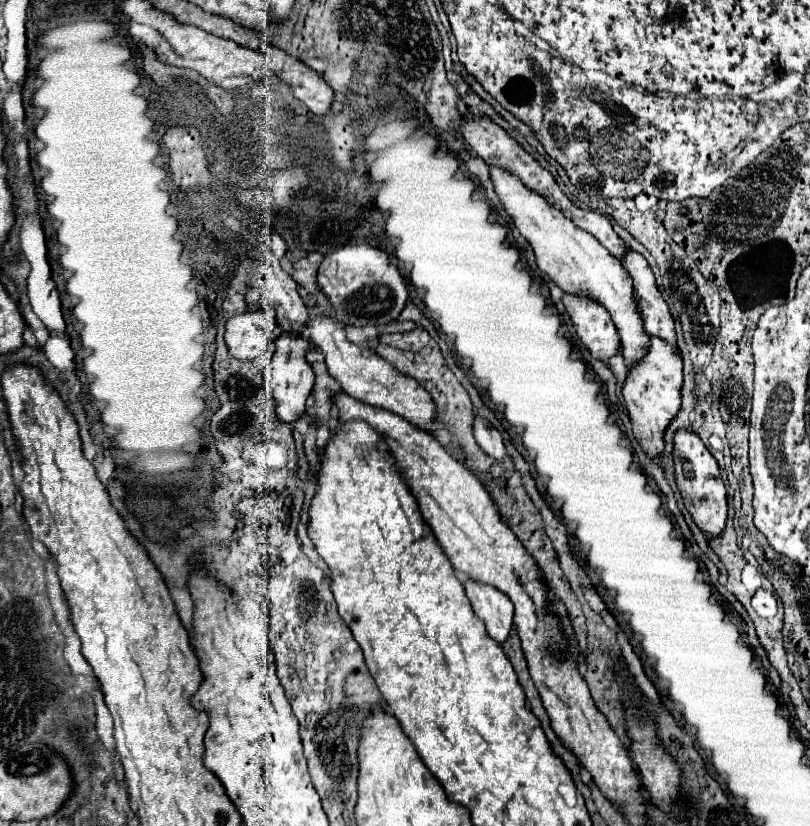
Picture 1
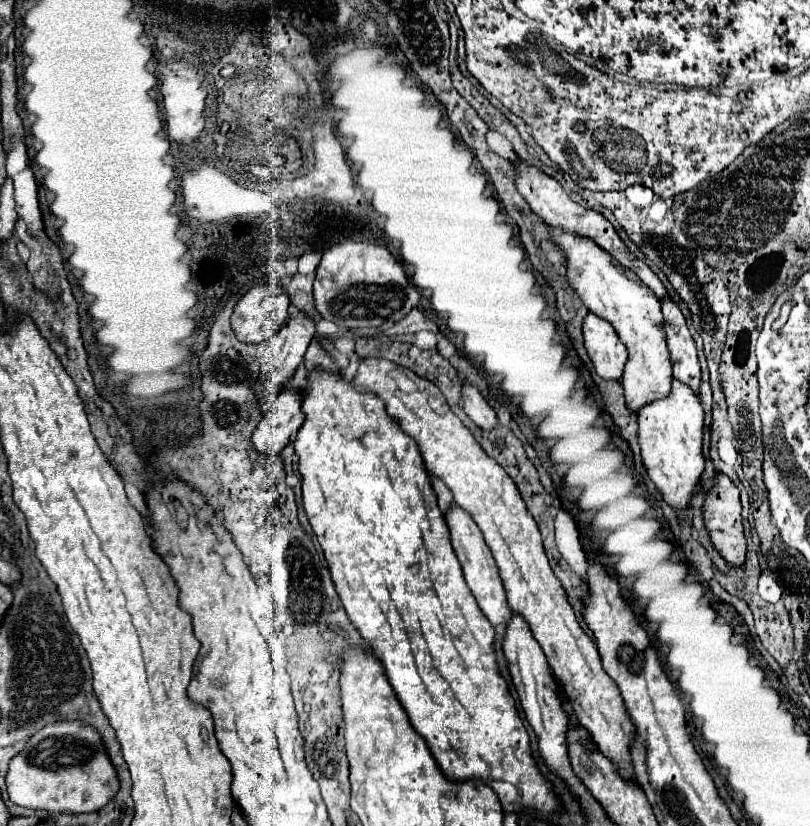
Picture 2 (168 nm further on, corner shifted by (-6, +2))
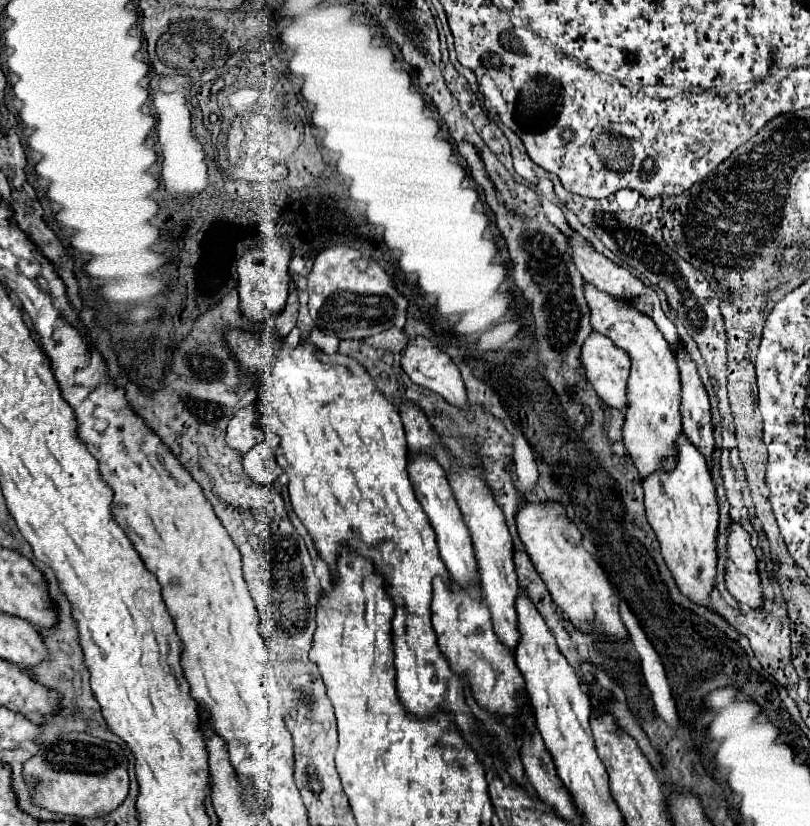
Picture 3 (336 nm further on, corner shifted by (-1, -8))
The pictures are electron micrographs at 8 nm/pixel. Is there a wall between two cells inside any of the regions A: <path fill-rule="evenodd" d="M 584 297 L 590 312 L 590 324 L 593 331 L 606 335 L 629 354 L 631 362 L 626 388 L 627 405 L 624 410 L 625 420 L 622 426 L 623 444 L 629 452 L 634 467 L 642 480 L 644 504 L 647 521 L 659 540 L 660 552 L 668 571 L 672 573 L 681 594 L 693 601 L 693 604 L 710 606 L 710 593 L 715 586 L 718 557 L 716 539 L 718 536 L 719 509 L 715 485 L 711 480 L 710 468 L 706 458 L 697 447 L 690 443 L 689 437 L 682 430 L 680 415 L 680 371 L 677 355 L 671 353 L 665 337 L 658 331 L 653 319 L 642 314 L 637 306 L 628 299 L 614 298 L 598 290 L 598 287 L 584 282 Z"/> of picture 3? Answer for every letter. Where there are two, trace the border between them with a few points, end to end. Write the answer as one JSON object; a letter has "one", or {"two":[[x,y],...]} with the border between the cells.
{"A":{"two":[[682,430],[675,440],[673,466],[669,469],[658,468],[653,470],[642,480]]}}

